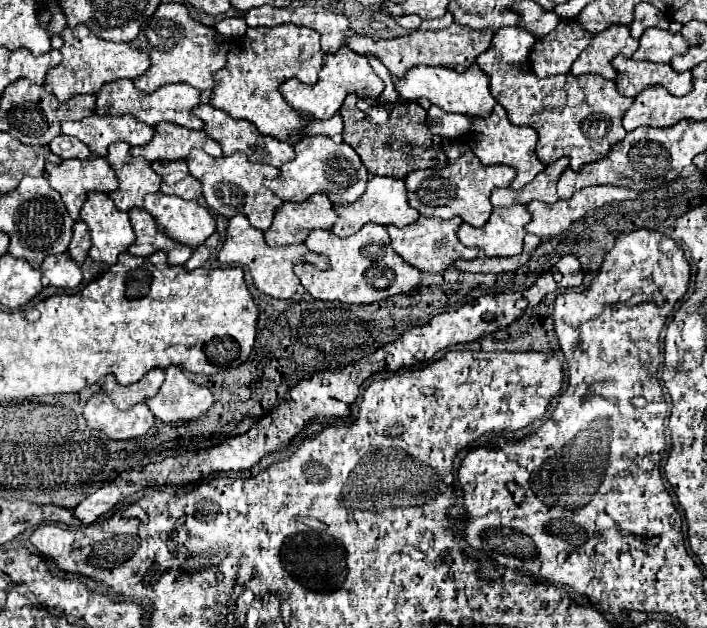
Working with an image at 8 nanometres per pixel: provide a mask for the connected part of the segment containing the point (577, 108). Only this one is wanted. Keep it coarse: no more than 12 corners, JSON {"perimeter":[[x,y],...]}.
{"perimeter":[[502,27],[476,63],[536,155],[606,157],[634,99],[602,77],[520,67],[536,37]]}

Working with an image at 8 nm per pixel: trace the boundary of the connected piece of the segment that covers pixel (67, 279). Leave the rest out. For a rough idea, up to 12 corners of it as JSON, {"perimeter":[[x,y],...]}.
{"perimeter":[[68,253],[46,257],[40,271],[54,287],[74,289],[82,269]]}

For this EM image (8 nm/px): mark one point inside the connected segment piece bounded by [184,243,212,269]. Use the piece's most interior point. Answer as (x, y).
(201, 254)

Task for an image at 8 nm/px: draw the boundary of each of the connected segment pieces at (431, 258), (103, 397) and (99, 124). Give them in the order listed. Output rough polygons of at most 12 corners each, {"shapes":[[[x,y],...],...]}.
{"shapes":[[[460,217],[388,225],[392,247],[422,273],[442,275],[476,247],[458,241]],[[106,393],[84,407],[92,429],[110,439],[136,439],[150,431],[146,403],[120,411]],[[90,115],[62,123],[94,155],[116,141],[146,145],[154,127],[136,117]]]}

